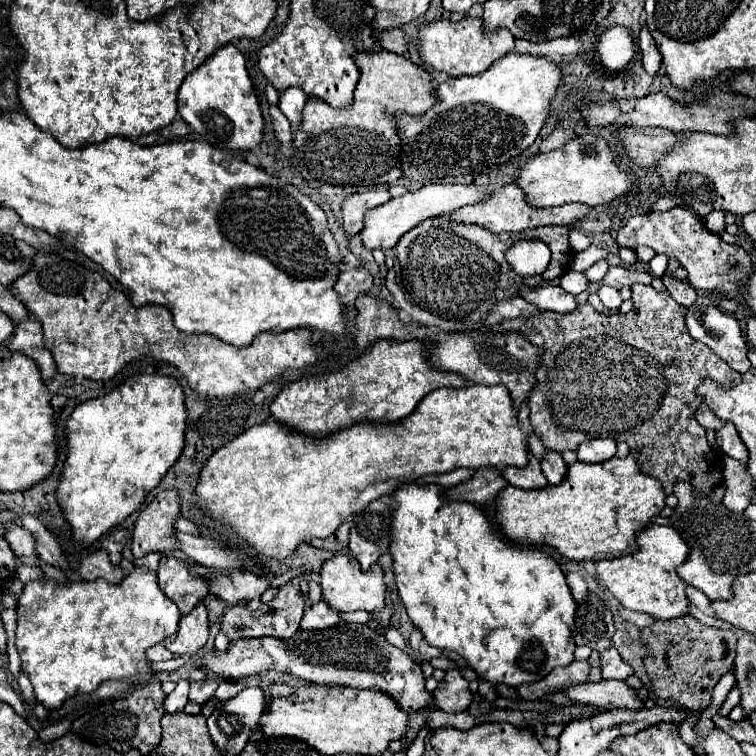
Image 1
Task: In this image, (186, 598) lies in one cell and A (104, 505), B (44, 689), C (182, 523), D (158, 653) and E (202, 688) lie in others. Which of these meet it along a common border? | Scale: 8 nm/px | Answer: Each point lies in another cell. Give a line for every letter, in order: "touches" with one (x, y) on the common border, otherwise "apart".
A: apart
B: touches (167, 596)
C: apart
D: apart
E: apart

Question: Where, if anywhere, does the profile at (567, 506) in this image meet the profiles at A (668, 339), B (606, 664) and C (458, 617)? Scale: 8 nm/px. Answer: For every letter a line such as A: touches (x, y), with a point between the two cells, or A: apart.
A: touches (647, 473)
B: apart
C: touches (519, 544)

